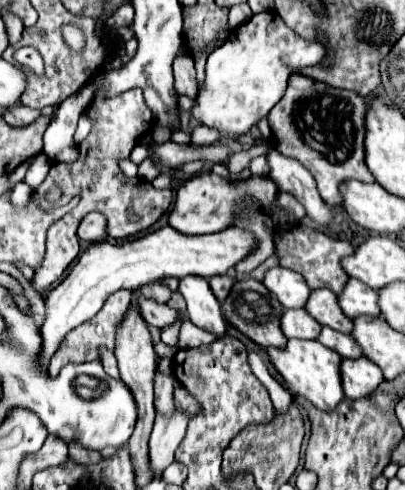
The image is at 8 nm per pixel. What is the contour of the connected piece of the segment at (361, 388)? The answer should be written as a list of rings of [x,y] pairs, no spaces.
[[[366,357],[342,359],[340,363],[342,387],[348,399],[358,399],[370,395],[384,379],[380,367]]]

